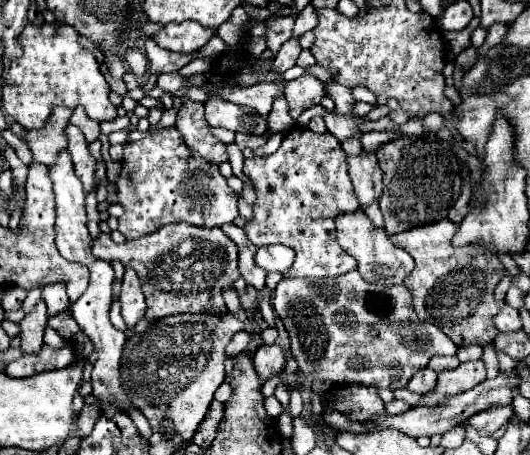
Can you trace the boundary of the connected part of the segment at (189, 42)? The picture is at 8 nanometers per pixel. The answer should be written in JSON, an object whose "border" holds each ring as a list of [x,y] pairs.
{"border":[[[182,22],[182,24],[166,24],[162,30],[158,30],[152,38],[172,52],[196,52],[200,50],[216,32],[206,30],[204,26],[198,26],[196,22]]]}

